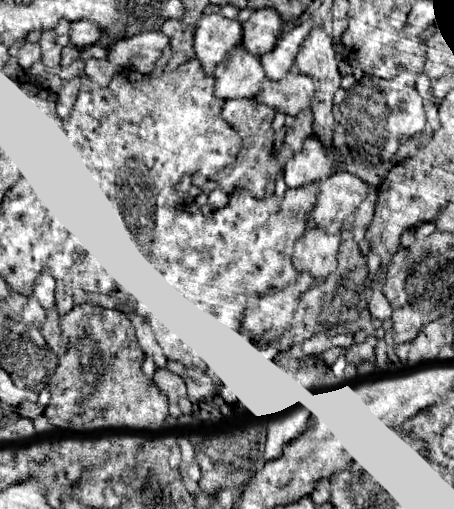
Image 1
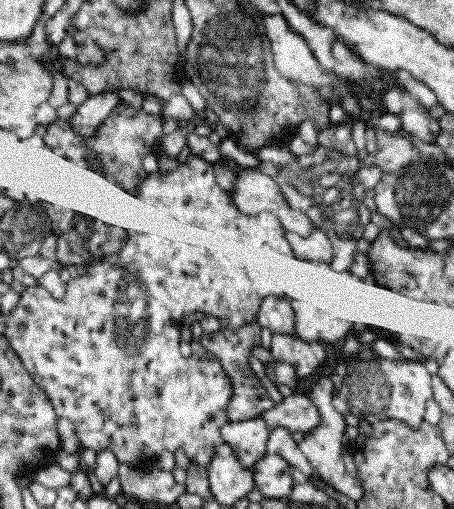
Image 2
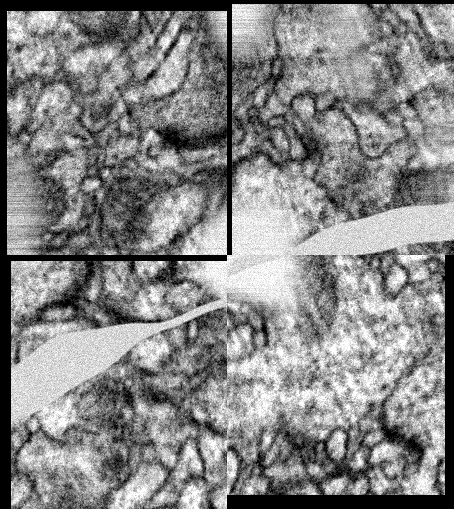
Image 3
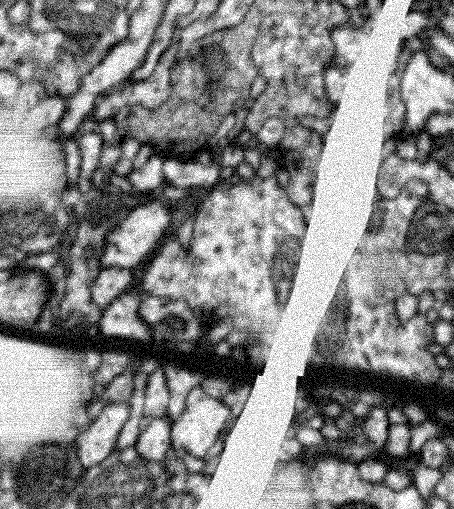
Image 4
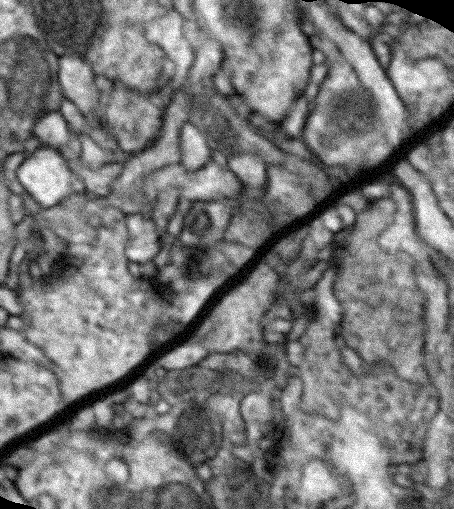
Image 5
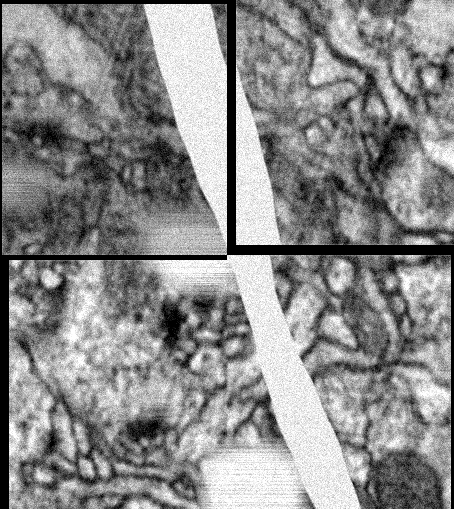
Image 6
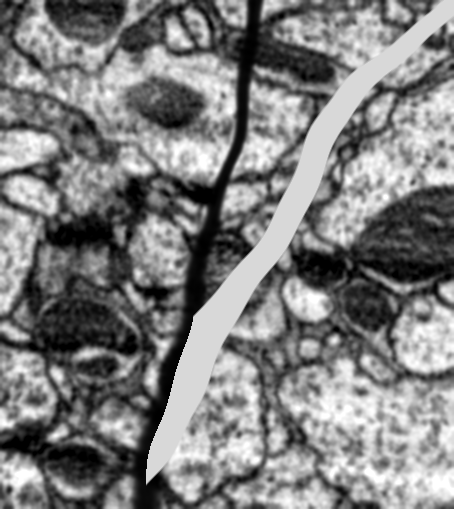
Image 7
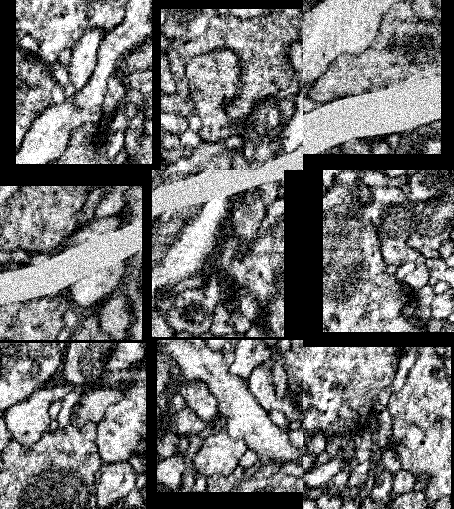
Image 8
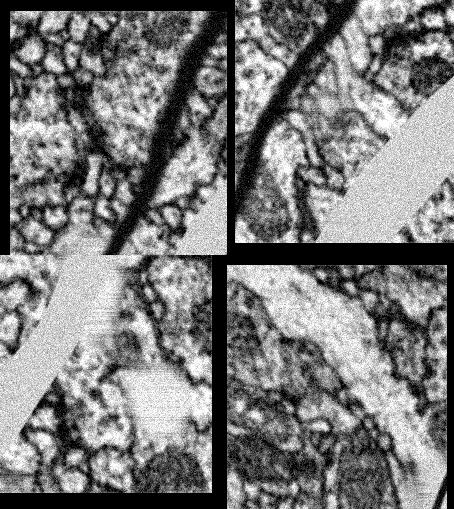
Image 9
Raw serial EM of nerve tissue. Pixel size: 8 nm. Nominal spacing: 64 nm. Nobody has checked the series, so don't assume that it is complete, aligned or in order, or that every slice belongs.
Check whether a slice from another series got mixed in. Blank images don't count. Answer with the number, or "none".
7

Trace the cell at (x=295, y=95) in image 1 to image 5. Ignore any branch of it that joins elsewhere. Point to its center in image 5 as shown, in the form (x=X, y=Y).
(x=148, y=118)

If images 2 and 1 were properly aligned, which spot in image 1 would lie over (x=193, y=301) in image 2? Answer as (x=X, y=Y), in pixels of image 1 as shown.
(x=203, y=224)

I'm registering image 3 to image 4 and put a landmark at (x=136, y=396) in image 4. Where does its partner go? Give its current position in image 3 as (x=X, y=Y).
(x=173, y=460)

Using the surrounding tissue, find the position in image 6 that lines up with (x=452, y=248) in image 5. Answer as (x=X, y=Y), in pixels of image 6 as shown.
(x=332, y=15)

